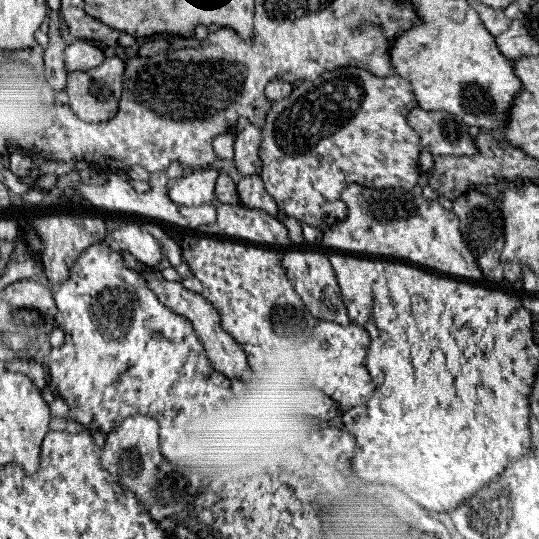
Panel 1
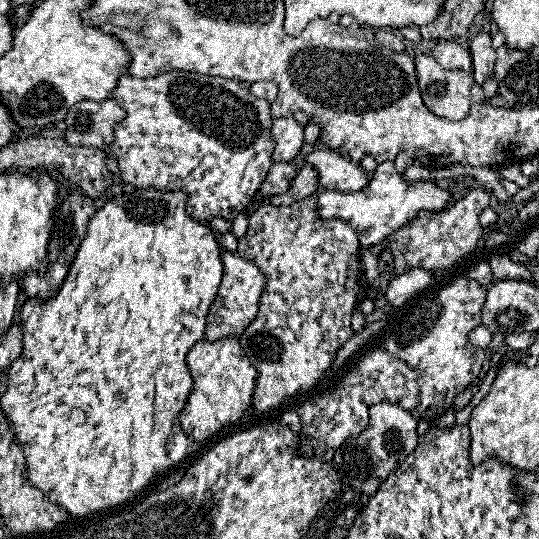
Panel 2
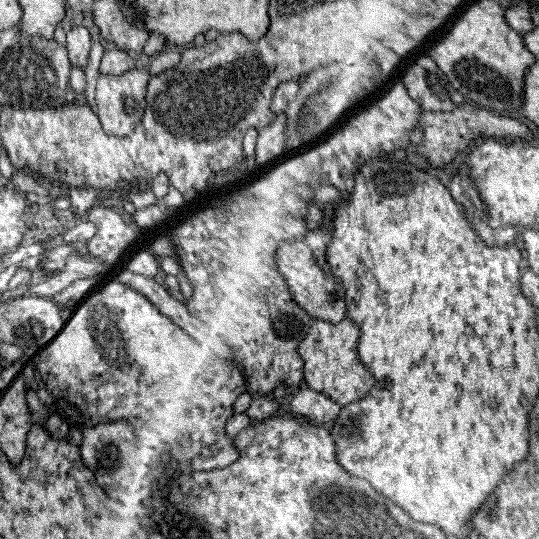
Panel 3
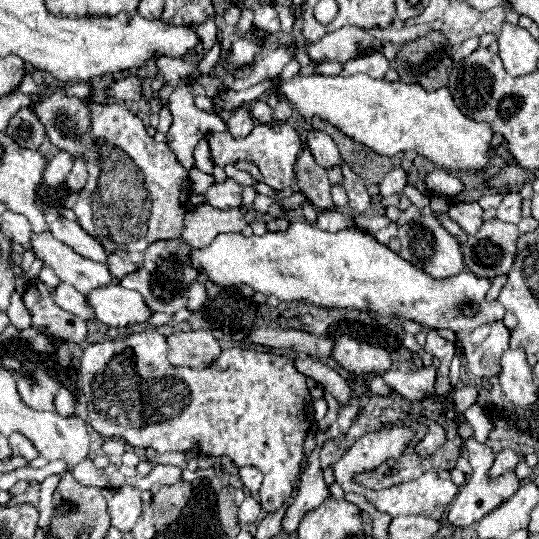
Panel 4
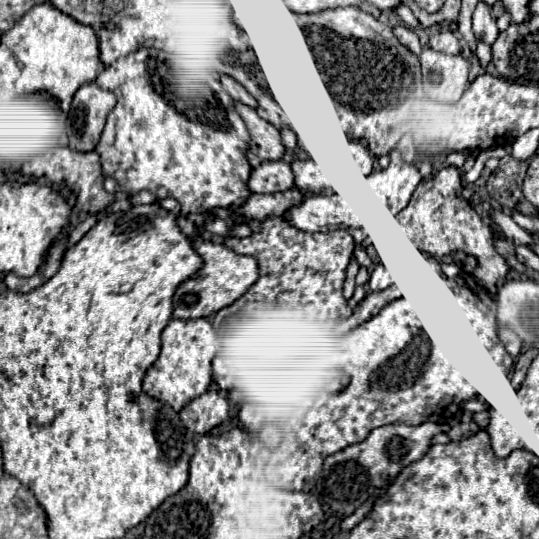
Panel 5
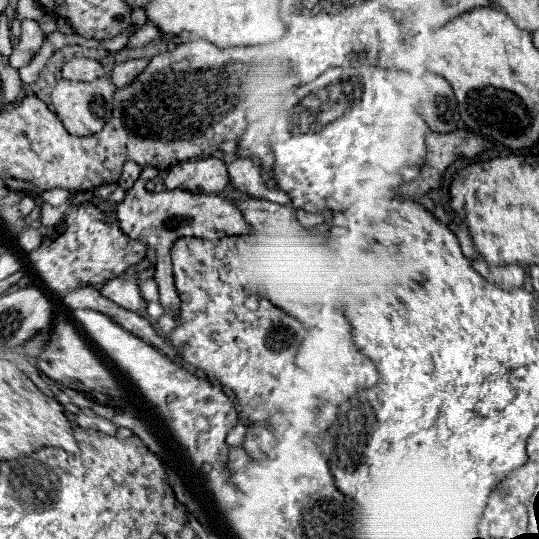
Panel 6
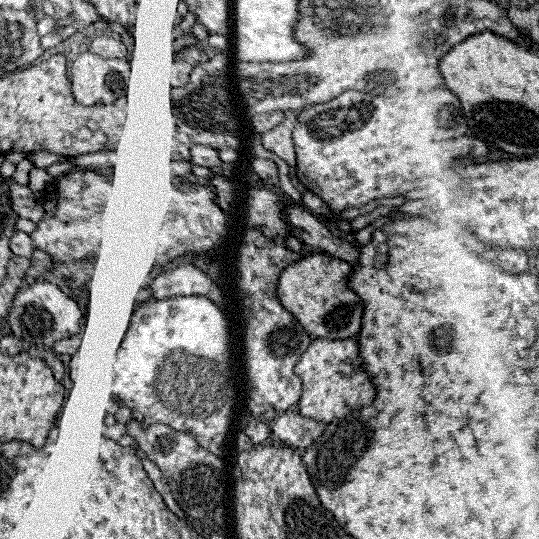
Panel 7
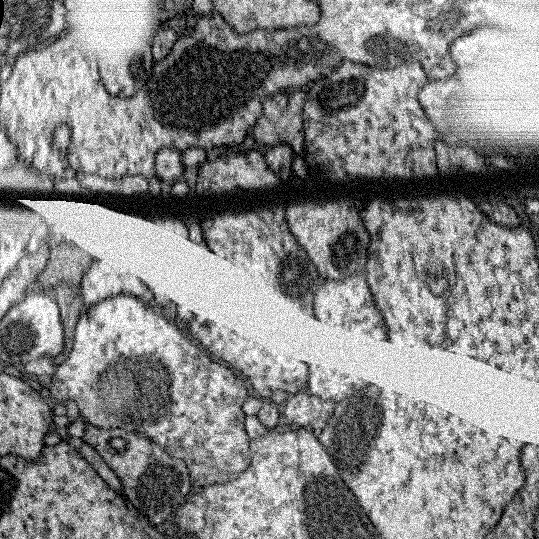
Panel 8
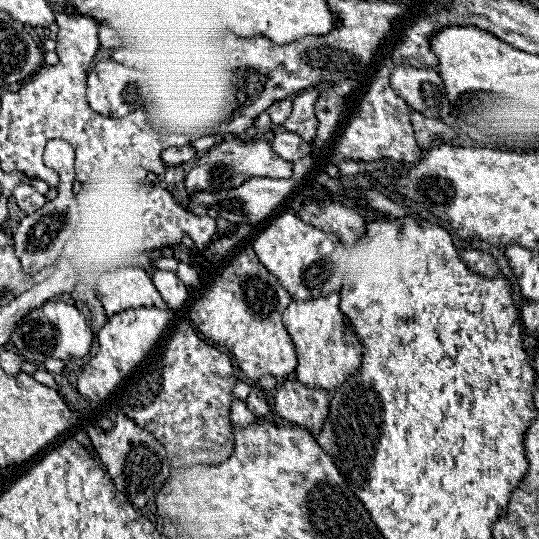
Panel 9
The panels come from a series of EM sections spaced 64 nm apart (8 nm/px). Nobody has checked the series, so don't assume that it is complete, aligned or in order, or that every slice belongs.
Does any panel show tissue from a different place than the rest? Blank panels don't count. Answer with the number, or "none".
4

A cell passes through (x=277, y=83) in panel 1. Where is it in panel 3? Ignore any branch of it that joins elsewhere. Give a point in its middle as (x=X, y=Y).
(x=287, y=91)

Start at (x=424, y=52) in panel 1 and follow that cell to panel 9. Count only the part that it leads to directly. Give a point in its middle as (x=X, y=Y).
(x=497, y=95)

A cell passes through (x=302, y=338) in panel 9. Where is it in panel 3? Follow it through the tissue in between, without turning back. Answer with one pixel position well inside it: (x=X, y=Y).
(x=330, y=351)

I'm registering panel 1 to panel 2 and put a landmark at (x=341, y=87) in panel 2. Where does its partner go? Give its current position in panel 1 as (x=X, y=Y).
(x=201, y=99)

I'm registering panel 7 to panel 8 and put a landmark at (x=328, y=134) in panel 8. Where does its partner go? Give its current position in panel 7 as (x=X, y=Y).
(x=323, y=152)

